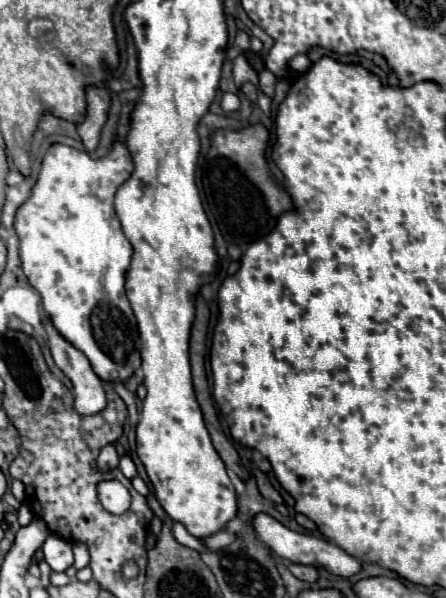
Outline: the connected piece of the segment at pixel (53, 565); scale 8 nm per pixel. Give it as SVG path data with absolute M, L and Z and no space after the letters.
M48 535L42 545L42 553L52 571L66 571L74 563L72 543L60 535Z

